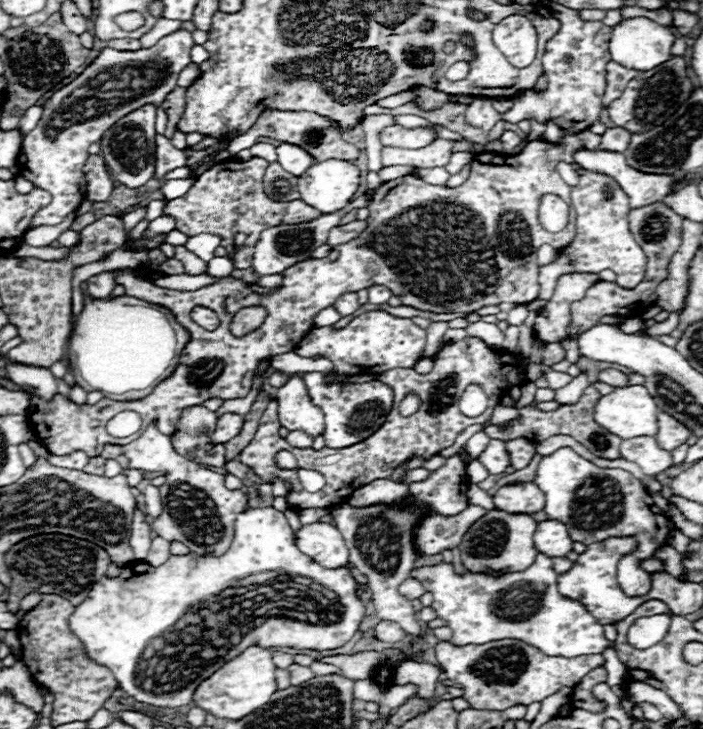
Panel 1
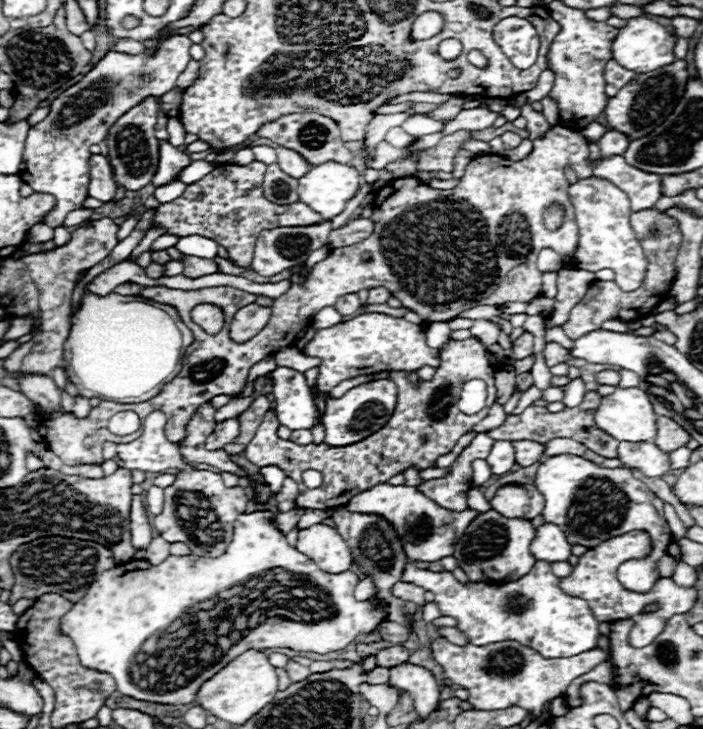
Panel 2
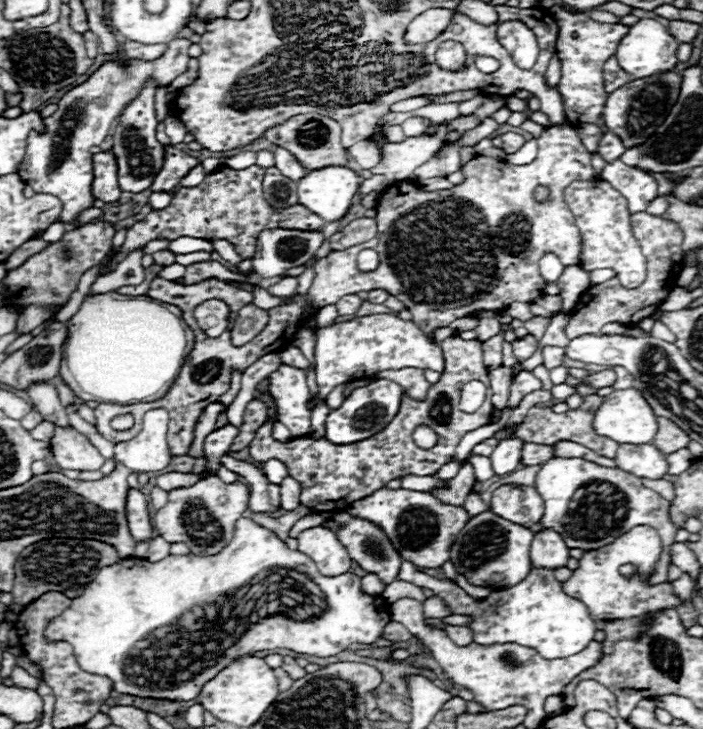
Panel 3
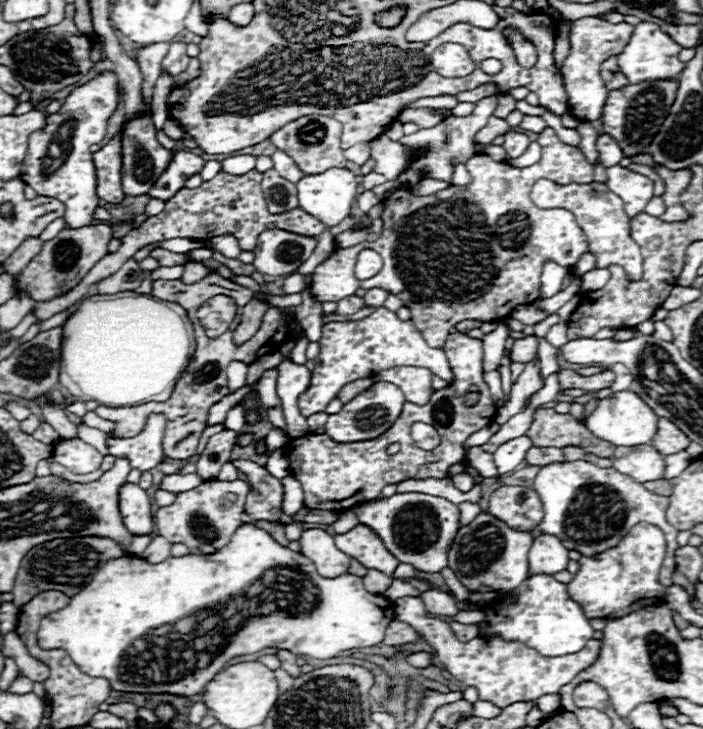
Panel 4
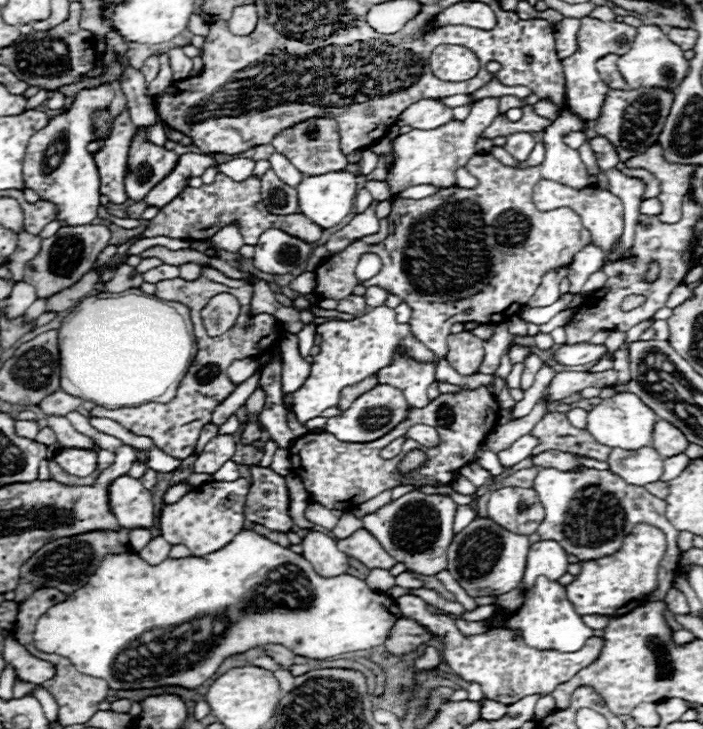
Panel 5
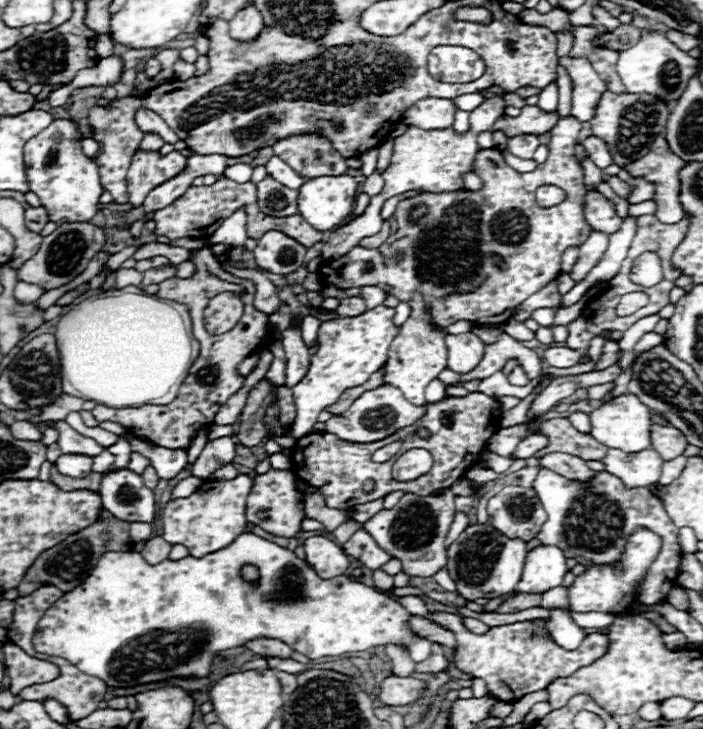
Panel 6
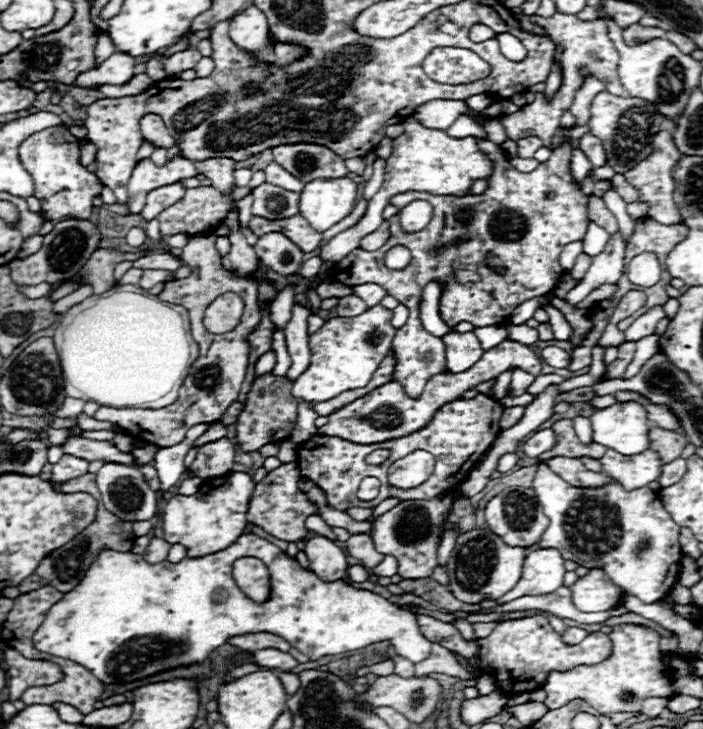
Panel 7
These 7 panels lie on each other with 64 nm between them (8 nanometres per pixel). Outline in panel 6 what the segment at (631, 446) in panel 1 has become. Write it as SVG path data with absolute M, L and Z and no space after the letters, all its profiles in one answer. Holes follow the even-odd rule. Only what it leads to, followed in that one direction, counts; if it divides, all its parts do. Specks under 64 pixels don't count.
M646 448L646 452L636 452L634 456L618 450L608 450L606 460L602 462L606 466L606 472L618 476L626 484L626 488L656 484L664 464L664 460L652 448Z

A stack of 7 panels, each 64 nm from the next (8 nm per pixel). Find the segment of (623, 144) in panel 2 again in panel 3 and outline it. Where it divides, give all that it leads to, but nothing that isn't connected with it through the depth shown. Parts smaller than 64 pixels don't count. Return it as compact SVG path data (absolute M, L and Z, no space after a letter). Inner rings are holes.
M606 132L606 134L600 138L598 154L600 154L606 162L614 162L614 160L618 160L624 152L626 152L626 148L624 148L622 140L618 140L618 136L614 136L612 132Z

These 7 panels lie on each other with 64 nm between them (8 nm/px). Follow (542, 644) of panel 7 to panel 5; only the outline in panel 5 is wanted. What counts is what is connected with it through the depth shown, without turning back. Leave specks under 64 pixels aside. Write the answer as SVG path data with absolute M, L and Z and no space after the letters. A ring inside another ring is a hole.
M406 594L396 598L398 608L406 618L424 624L430 632L438 634L444 644L444 662L464 680L478 682L484 690L484 698L500 700L502 704L512 704L530 694L550 694L558 684L570 680L578 670L590 666L604 648L604 638L592 636L578 652L558 652L558 650L536 650L528 646L522 636L512 628L490 628L484 634L464 636L456 628L456 620L448 614L432 614L422 598Z

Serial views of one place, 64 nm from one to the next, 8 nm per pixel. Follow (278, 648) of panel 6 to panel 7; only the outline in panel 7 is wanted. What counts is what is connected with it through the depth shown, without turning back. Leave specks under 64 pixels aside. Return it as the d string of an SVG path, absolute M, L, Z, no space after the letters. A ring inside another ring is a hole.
M252 632L246 636L232 636L232 638L228 638L228 644L250 650L250 652L254 652L258 648L280 648L284 652L290 650L290 644L286 640L282 640L274 634L268 634L268 632Z

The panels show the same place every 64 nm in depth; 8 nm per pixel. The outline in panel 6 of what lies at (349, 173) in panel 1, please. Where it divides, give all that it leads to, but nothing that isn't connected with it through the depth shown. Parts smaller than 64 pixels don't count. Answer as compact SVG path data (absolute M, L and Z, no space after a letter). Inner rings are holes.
M348 174L306 180L298 190L300 214L316 230L326 232L352 212L356 190L358 184Z

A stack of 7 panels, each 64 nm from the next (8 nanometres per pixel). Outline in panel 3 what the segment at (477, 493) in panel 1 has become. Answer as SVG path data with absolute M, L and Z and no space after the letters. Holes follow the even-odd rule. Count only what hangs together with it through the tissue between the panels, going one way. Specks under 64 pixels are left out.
M470 494L470 496L464 500L462 508L468 512L468 516L470 516L470 518L474 518L474 516L478 516L478 514L482 514L482 512L486 512L486 510L488 510L488 506L480 500L480 496L478 496L478 494Z

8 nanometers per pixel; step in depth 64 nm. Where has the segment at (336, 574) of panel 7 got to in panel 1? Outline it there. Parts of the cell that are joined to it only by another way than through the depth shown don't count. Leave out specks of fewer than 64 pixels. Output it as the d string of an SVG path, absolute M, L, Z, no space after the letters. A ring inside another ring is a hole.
M314 522L314 524L302 526L296 538L296 546L324 568L350 566L344 538L332 524Z

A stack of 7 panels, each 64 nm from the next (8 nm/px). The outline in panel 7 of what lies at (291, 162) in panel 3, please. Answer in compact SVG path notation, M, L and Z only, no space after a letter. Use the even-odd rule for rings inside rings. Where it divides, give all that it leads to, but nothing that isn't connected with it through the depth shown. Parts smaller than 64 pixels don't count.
M276 162L268 164L266 170L264 170L264 174L266 174L266 182L268 182L268 184L280 186L280 188L284 188L284 190L290 190L290 192L298 192L298 194L300 194L302 188L304 188L304 184L302 184L298 178L290 176L290 172L286 172L284 168L280 168Z

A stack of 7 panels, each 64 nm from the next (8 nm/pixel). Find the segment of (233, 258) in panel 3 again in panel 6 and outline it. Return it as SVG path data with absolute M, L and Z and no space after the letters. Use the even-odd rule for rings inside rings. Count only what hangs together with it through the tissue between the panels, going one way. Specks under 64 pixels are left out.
M240 208L234 216L230 216L212 236L210 236L210 242L212 244L218 244L218 242L226 242L230 244L232 248L234 246L244 246L246 242L246 212L244 208Z

